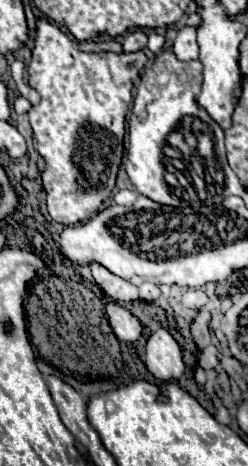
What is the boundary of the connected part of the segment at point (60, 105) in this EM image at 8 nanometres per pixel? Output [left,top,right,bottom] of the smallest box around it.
[27,20,145,226]

